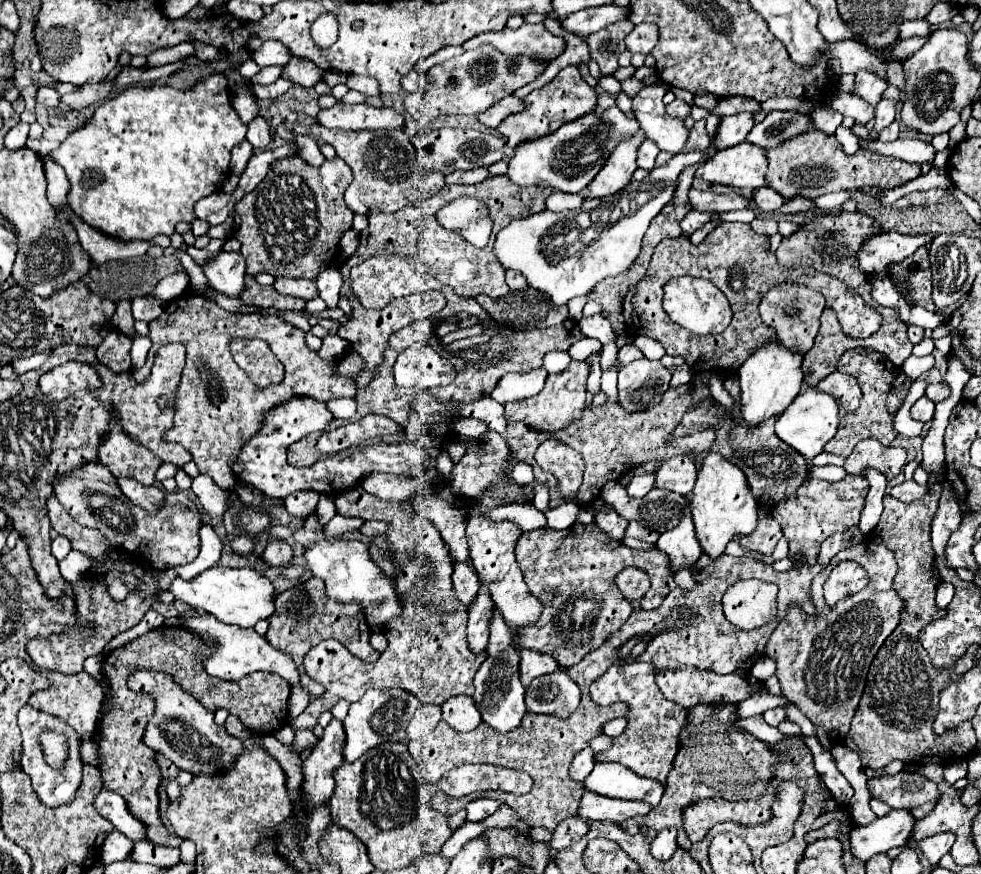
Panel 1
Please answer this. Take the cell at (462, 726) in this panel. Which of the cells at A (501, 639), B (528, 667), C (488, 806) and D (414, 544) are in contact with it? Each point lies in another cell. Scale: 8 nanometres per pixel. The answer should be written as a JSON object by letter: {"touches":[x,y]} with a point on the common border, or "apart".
{"A":{"touches":[477,707]},"B":"apart","C":"apart","D":{"touches":[455,695]}}

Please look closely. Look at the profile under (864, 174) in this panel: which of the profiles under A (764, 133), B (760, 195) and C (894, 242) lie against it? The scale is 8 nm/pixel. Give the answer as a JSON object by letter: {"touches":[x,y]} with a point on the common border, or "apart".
{"A":{"touches":[788,138]},"B":{"touches":[777,191]},"C":"apart"}

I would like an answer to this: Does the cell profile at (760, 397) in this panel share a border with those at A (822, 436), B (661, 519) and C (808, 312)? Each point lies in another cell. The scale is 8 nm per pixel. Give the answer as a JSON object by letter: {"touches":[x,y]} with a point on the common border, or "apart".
{"A":{"touches":[789,405]},"B":"apart","C":{"touches":[789,348]}}

